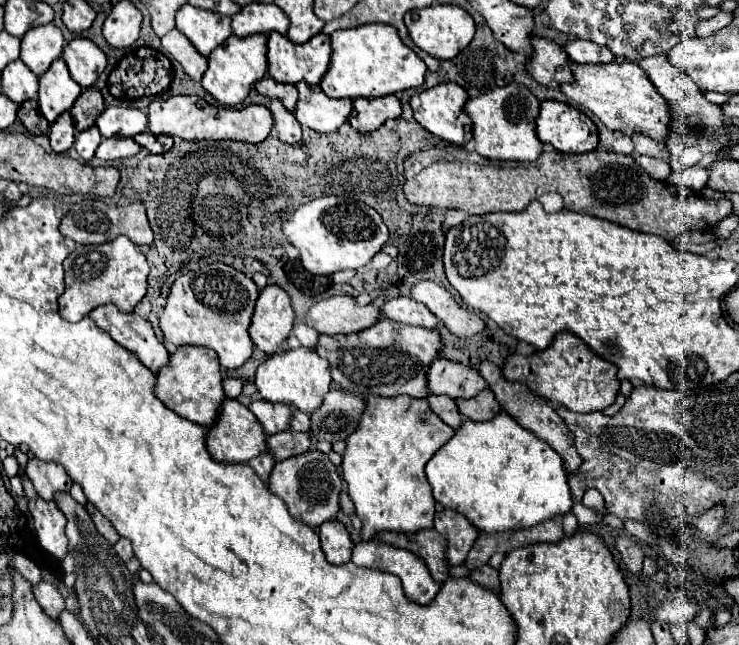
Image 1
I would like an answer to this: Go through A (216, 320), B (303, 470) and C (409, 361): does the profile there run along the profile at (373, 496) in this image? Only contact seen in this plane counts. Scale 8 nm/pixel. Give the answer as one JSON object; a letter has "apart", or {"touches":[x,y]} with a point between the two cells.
{"A":"apart","B":{"touches":[342,477]},"C":{"touches":[395,395]}}

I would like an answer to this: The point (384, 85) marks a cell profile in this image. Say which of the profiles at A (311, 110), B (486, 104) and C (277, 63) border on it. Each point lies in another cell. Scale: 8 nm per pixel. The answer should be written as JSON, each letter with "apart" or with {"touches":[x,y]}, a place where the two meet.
{"A":{"touches":[332,97]},"B":"apart","C":{"touches":[329,60]}}

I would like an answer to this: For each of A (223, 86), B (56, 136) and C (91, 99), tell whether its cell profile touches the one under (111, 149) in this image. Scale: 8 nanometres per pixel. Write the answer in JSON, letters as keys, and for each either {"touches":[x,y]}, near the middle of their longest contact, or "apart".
{"A":"apart","B":"apart","C":"apart"}

